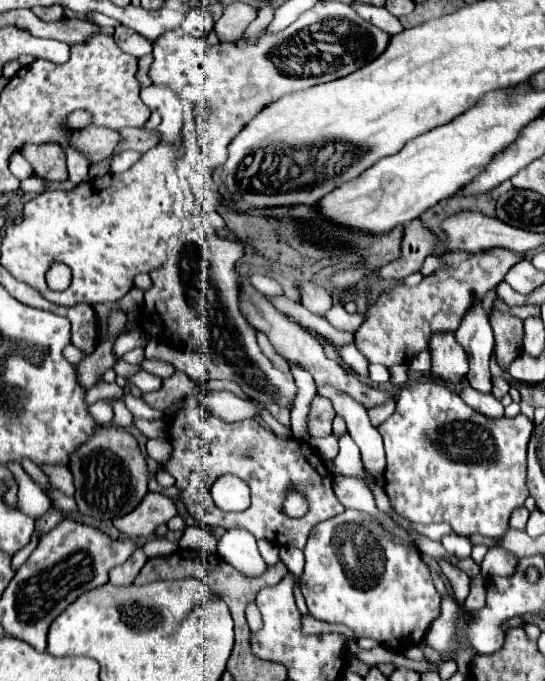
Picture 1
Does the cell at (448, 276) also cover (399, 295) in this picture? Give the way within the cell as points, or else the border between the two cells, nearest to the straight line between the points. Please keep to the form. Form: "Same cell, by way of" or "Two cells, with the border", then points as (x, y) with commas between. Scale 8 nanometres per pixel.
Same cell, by way of (424, 287)

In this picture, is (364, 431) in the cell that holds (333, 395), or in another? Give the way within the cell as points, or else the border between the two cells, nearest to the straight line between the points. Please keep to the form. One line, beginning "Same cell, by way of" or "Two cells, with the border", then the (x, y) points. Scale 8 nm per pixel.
Same cell, by way of (355, 413)

